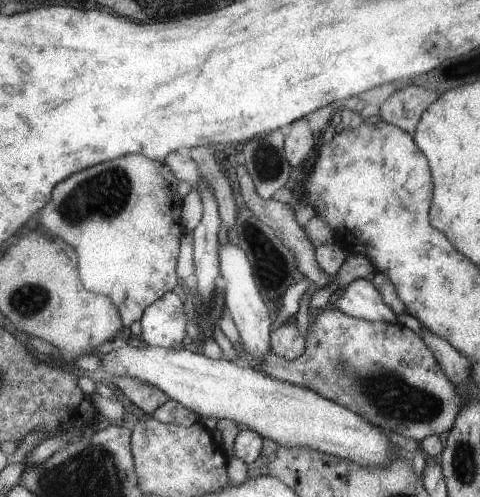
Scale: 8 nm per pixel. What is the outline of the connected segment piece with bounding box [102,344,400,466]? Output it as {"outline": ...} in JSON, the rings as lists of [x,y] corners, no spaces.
{"outline":[[[187,344],[174,349],[125,345],[102,356],[102,370],[109,378],[128,376],[148,382],[202,419],[228,419],[242,428],[256,431],[264,440],[270,439],[287,447],[316,449],[350,459],[360,466],[384,466],[392,455],[400,455],[398,446],[384,436],[380,427],[348,410],[348,407],[252,367],[240,368],[225,358],[211,359]]]}

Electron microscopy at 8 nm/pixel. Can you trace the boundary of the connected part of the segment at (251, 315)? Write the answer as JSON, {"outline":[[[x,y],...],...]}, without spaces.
{"outline":[[[231,241],[228,244],[220,244],[220,270],[222,278],[226,280],[224,289],[226,310],[239,330],[242,346],[249,355],[263,359],[266,353],[272,353],[270,326],[273,321],[270,319],[270,311],[262,301],[258,284],[252,278],[254,274],[250,268],[250,260],[246,258],[244,250]]]}

